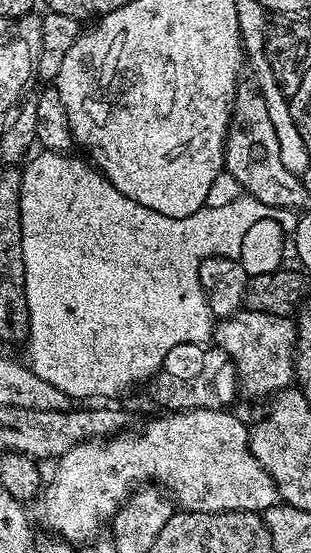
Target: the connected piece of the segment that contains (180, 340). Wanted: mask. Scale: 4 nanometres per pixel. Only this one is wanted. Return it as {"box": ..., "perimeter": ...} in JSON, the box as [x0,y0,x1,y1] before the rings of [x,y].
{"box":[20,149,214,400],"perimeter":[[[41,149],[40,155],[29,157],[26,165],[23,167],[20,175],[20,207],[22,208],[22,260],[26,264],[26,284],[24,291],[26,292],[26,304],[28,305],[28,336],[26,339],[26,347],[28,346],[27,365],[31,366],[32,371],[38,376],[42,376],[42,380],[46,380],[50,384],[54,384],[54,388],[58,388],[62,392],[68,394],[69,399],[76,398],[100,398],[96,400],[112,400],[115,394],[124,394],[127,390],[135,388],[139,382],[147,383],[149,379],[160,373],[165,365],[164,357],[171,352],[175,346],[184,346],[189,342],[192,346],[204,346],[207,342],[211,343],[214,338],[214,319],[210,308],[206,304],[206,296],[202,292],[202,284],[196,286],[196,282],[184,282],[184,286],[152,286],[152,210],[146,208],[142,204],[138,204],[134,200],[130,200],[130,196],[122,196],[122,192],[118,192],[118,188],[114,188],[114,184],[110,184],[110,180],[104,177],[95,166],[89,164],[83,157],[71,158],[73,155],[68,152],[57,152],[55,150]]]}

